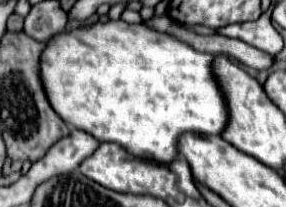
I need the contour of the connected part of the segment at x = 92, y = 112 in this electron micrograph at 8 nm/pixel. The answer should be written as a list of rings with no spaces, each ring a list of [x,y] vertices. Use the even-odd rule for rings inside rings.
[[[108,20],[108,22],[96,22],[92,26],[74,28],[70,32],[64,30],[60,34],[56,34],[54,38],[50,38],[46,42],[44,52],[40,54],[40,78],[42,78],[48,102],[52,104],[56,114],[60,114],[60,118],[64,118],[64,122],[68,122],[72,128],[92,134],[98,142],[116,142],[136,158],[144,158],[144,160],[152,160],[152,162],[172,162],[178,156],[176,144],[178,144],[180,134],[184,134],[184,130],[196,132],[196,134],[220,134],[228,122],[228,108],[226,108],[222,92],[214,80],[212,60],[214,60],[214,56],[196,52],[188,44],[184,44],[168,34],[150,30],[146,24],[128,24],[124,20]]]

